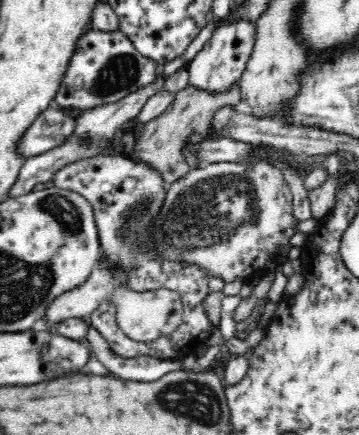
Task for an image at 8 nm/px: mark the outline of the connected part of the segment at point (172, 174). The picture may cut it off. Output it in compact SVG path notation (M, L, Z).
M188 83L181 91L176 93L173 104L151 122L145 123L145 128L141 131L139 141L132 142L128 155L135 161L143 161L151 168L161 172L163 180L167 185L179 181L185 177L192 169L186 164L181 148L184 143L188 143L189 133L201 133L204 138L208 136L212 127L211 122L215 113L222 108L231 106L237 108L242 103L242 88L240 83L231 85L225 91L214 93L198 89L195 85Z

